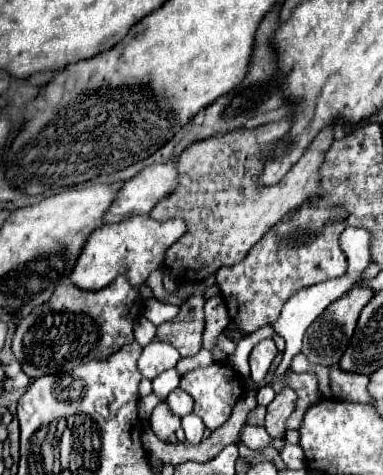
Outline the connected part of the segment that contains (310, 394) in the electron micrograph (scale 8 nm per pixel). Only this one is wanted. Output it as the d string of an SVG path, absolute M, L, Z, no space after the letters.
M289 373L285 385L297 393L297 407L287 419L287 429L299 429L305 411L321 401L315 373Z

